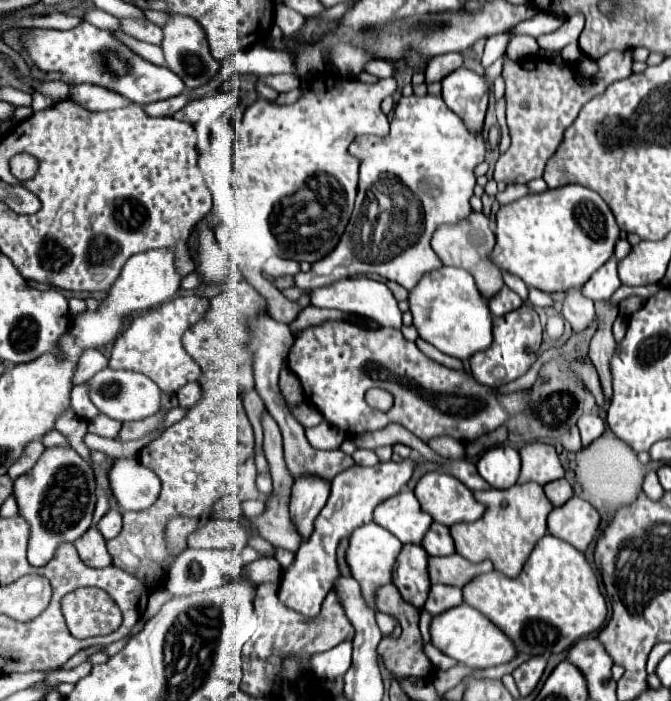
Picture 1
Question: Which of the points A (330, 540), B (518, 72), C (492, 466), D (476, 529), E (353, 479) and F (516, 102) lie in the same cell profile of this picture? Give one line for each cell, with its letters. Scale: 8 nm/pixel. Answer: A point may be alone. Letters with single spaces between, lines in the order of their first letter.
A E
B F
C
D

